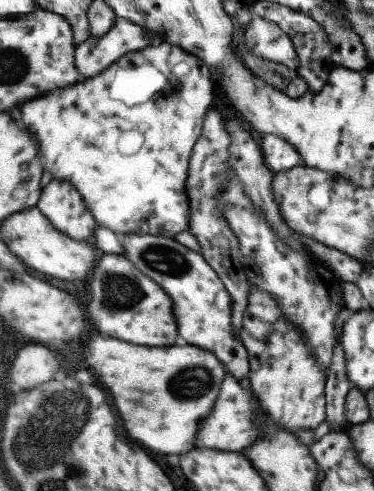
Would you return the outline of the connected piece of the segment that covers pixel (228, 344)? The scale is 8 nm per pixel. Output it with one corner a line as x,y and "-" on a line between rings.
120,232
115,237
121,243
121,254
142,275
162,287
172,299
176,331
186,344
208,349
220,362
226,364
226,372
231,373
236,380
246,376
249,370
247,353
239,337
232,335
228,292
201,254
182,246
173,238

